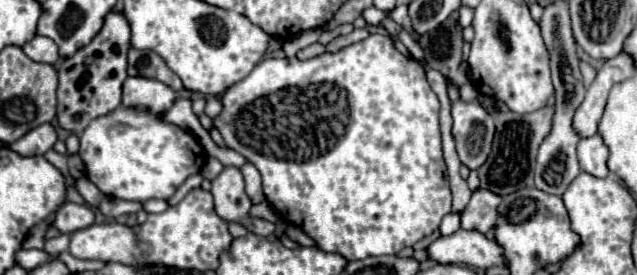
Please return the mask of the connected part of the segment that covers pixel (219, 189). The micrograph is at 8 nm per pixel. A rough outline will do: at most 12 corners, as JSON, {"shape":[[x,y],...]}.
{"shape":[[237,167],[211,181],[215,213],[227,223],[269,237],[271,221],[251,217]]}

